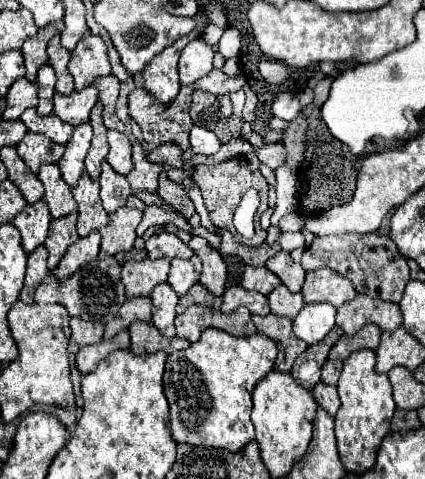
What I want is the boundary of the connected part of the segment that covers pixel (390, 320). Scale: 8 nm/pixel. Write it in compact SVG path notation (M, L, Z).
M358 293L350 303L338 309L336 325L340 325L346 335L354 335L366 323L374 323L384 331L394 331L402 325L402 311L390 301L372 299L364 293Z

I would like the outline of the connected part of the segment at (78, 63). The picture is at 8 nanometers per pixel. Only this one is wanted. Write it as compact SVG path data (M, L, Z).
M86 33L84 39L74 47L68 63L78 91L92 85L96 77L110 73L106 43L92 33Z

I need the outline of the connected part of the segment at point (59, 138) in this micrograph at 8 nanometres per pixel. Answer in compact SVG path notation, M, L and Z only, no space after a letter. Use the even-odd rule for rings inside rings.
M26 109L20 117L24 121L24 125L28 127L28 131L32 133L44 133L46 137L50 137L54 143L60 143L60 145L66 145L66 141L70 139L72 135L72 129L68 123L64 123L58 115L46 115L46 117L40 117L36 113L36 109Z

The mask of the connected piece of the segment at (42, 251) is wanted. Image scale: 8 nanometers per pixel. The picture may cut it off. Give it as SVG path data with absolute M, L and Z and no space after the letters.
M38 247L36 251L32 251L32 253L28 255L26 281L24 281L24 289L22 289L22 293L20 293L20 301L24 301L24 303L34 303L34 291L36 291L36 287L42 283L42 279L48 275L46 259L48 259L46 247Z

